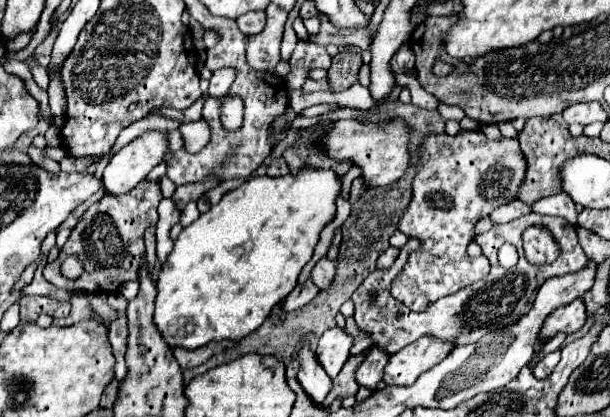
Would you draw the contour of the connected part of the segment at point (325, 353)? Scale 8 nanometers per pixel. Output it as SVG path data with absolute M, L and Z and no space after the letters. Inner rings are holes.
M331 327L321 335L315 353L317 353L319 363L323 365L323 369L327 371L331 379L335 379L343 363L349 359L351 345L353 345L353 335L349 335L347 331L339 327Z

